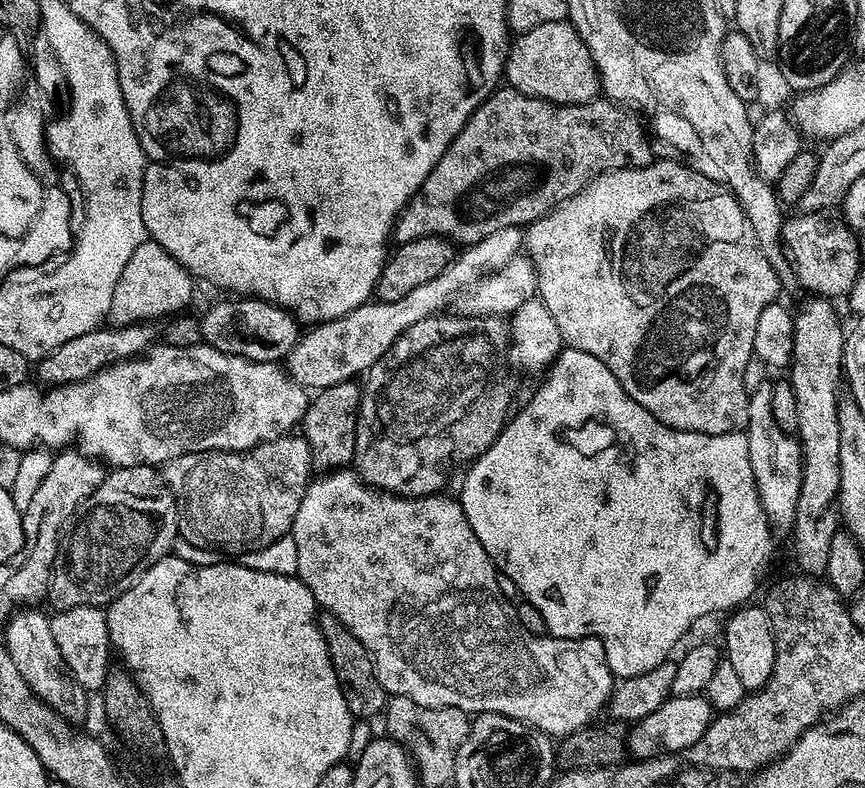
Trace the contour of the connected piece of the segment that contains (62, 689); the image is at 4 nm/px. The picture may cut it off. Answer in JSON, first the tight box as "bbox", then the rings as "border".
{"bbox":[2,606,90,722],"border":[[[25,606],[12,613],[7,624],[3,625],[2,643],[8,648],[10,658],[14,658],[14,666],[18,666],[18,674],[26,678],[26,686],[34,690],[34,694],[46,706],[50,706],[64,720],[80,722],[88,712],[90,693],[81,686],[78,678],[66,666],[66,658],[62,658],[62,650],[58,650],[58,642],[54,642],[54,630],[51,619],[40,613],[36,606]]]}

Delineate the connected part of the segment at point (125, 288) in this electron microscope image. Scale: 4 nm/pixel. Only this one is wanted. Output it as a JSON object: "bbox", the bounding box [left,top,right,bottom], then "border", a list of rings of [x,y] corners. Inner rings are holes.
{"bbox":[107,238,194,326],"border":[[[145,238],[142,246],[134,250],[130,262],[126,262],[122,278],[118,278],[107,319],[119,326],[156,322],[159,321],[159,316],[168,318],[183,313],[187,309],[184,307],[192,300],[192,284],[194,285],[194,277],[173,256],[166,254],[158,242]]]}

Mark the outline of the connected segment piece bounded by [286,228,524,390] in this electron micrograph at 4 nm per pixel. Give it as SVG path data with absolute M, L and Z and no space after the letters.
M520 228L498 230L482 238L482 242L467 245L461 251L464 253L453 258L446 270L438 274L438 278L430 278L430 282L410 290L406 298L398 298L398 302L376 300L360 304L342 318L309 327L292 348L292 353L286 357L288 375L294 377L305 390L319 390L338 382L363 377L369 368L379 362L382 354L386 354L386 350L394 346L401 334L410 330L410 326L443 313L447 309L444 307L447 304L449 307L461 292L483 280L488 273L506 266L506 262L510 262L515 256L521 255L523 247L524 232Z

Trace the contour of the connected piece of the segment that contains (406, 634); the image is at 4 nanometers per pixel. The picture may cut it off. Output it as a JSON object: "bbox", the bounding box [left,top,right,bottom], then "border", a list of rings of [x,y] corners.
{"bbox":[290,470,614,738],"border":[[[333,470],[327,474],[317,475],[305,490],[302,502],[298,506],[298,514],[294,514],[292,523],[290,534],[298,548],[296,575],[310,590],[310,594],[314,594],[317,605],[334,618],[338,618],[342,626],[346,626],[346,630],[350,630],[350,634],[354,634],[354,638],[358,638],[358,642],[366,646],[366,650],[372,655],[378,682],[389,697],[401,696],[410,698],[410,702],[418,702],[418,706],[435,709],[457,708],[469,714],[497,712],[529,724],[531,728],[545,732],[553,738],[563,738],[580,728],[589,727],[599,717],[596,715],[605,711],[614,687],[614,677],[606,662],[602,642],[597,636],[583,636],[581,640],[567,640],[547,634],[535,636],[533,632],[522,627],[518,622],[513,601],[508,601],[500,593],[502,580],[498,575],[498,569],[486,554],[482,542],[478,542],[474,530],[470,530],[459,499],[452,497],[451,500],[444,495],[393,496],[390,492],[369,488],[352,470]]]}

